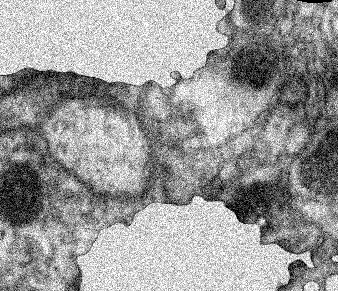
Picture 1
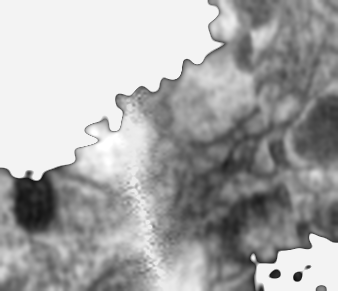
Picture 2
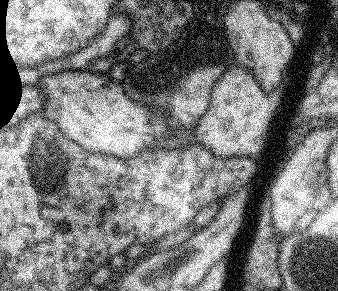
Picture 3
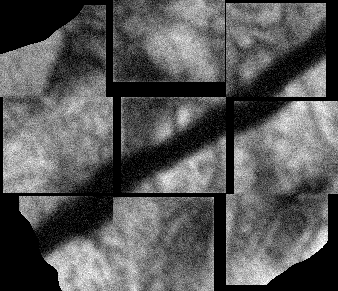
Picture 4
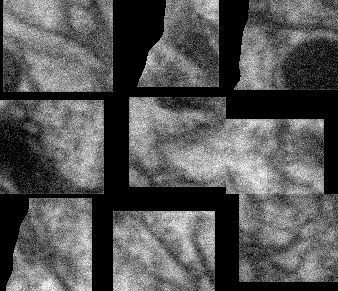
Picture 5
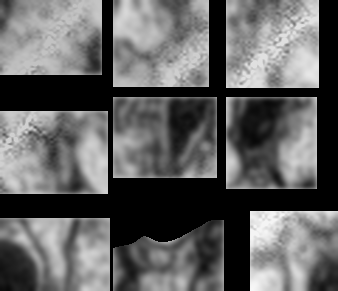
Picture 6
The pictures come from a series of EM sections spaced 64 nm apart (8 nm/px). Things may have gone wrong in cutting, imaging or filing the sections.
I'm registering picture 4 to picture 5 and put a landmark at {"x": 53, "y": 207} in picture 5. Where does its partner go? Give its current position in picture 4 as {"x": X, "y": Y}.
{"x": 245, "y": 233}

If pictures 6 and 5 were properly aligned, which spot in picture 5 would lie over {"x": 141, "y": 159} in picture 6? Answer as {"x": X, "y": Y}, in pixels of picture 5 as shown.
{"x": 78, "y": 210}

